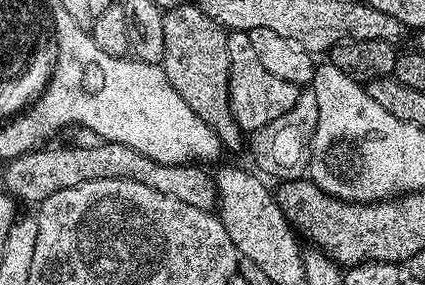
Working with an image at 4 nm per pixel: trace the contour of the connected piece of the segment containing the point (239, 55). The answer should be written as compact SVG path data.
M231 31L228 35L228 62L230 63L230 105L236 122L243 133L253 134L260 126L268 126L272 118L288 114L296 106L299 85L284 82L260 63L260 57L252 46L249 32Z

